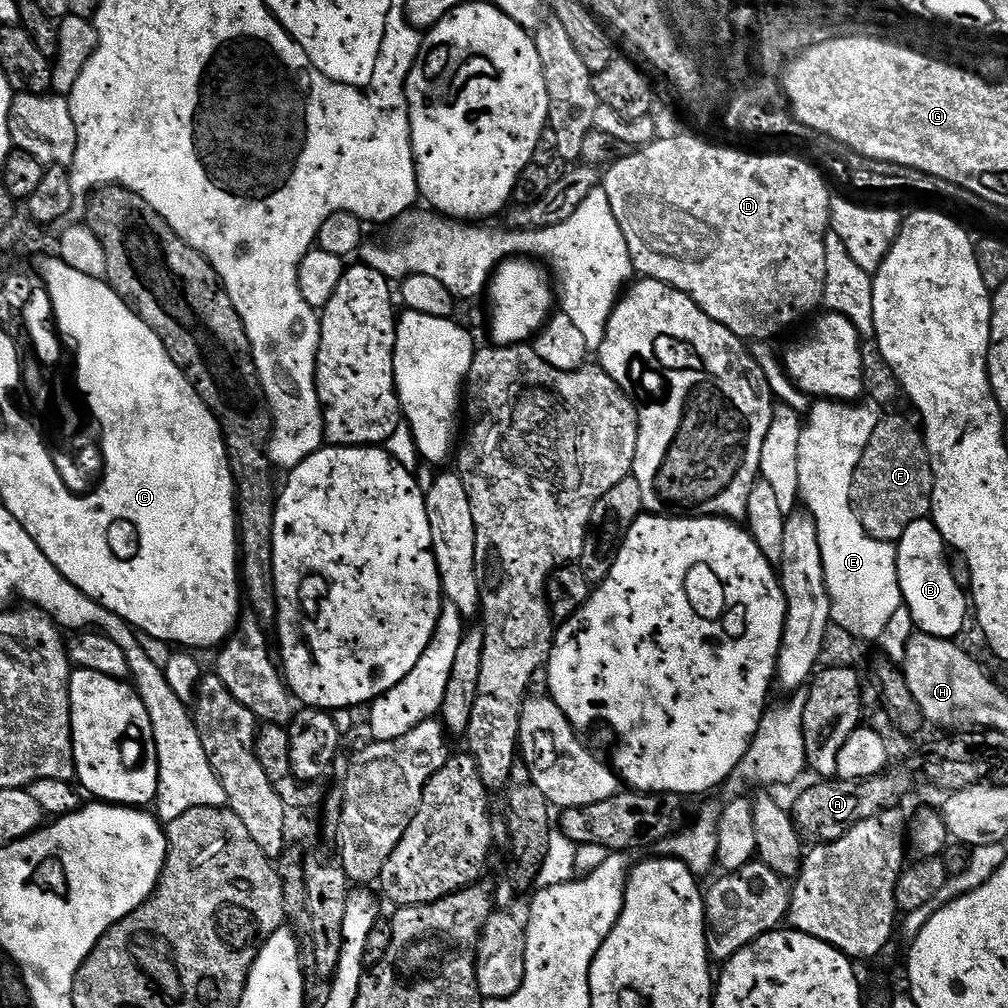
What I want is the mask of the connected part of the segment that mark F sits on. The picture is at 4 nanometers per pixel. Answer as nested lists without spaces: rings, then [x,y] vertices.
[[[902,416],[881,417],[874,434],[870,434],[870,442],[858,462],[858,470],[854,470],[852,483],[852,505],[856,507],[856,513],[864,529],[876,540],[899,543],[911,522],[927,519],[931,515],[933,484],[933,466],[923,433]]]

